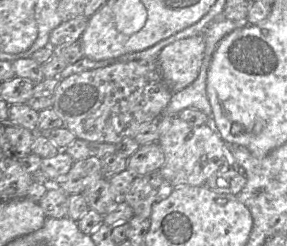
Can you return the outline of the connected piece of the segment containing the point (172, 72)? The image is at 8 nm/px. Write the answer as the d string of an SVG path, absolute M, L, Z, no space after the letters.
M204 34L174 41L160 51L156 60L172 92L187 87L198 77L204 51Z

